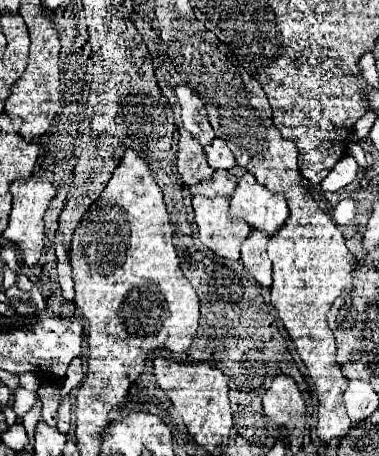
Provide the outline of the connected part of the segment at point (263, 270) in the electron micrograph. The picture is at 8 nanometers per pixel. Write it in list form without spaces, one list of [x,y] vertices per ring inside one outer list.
[[[251,231],[241,246],[241,261],[248,273],[259,285],[271,287],[271,261],[267,257],[269,237],[263,231]]]

